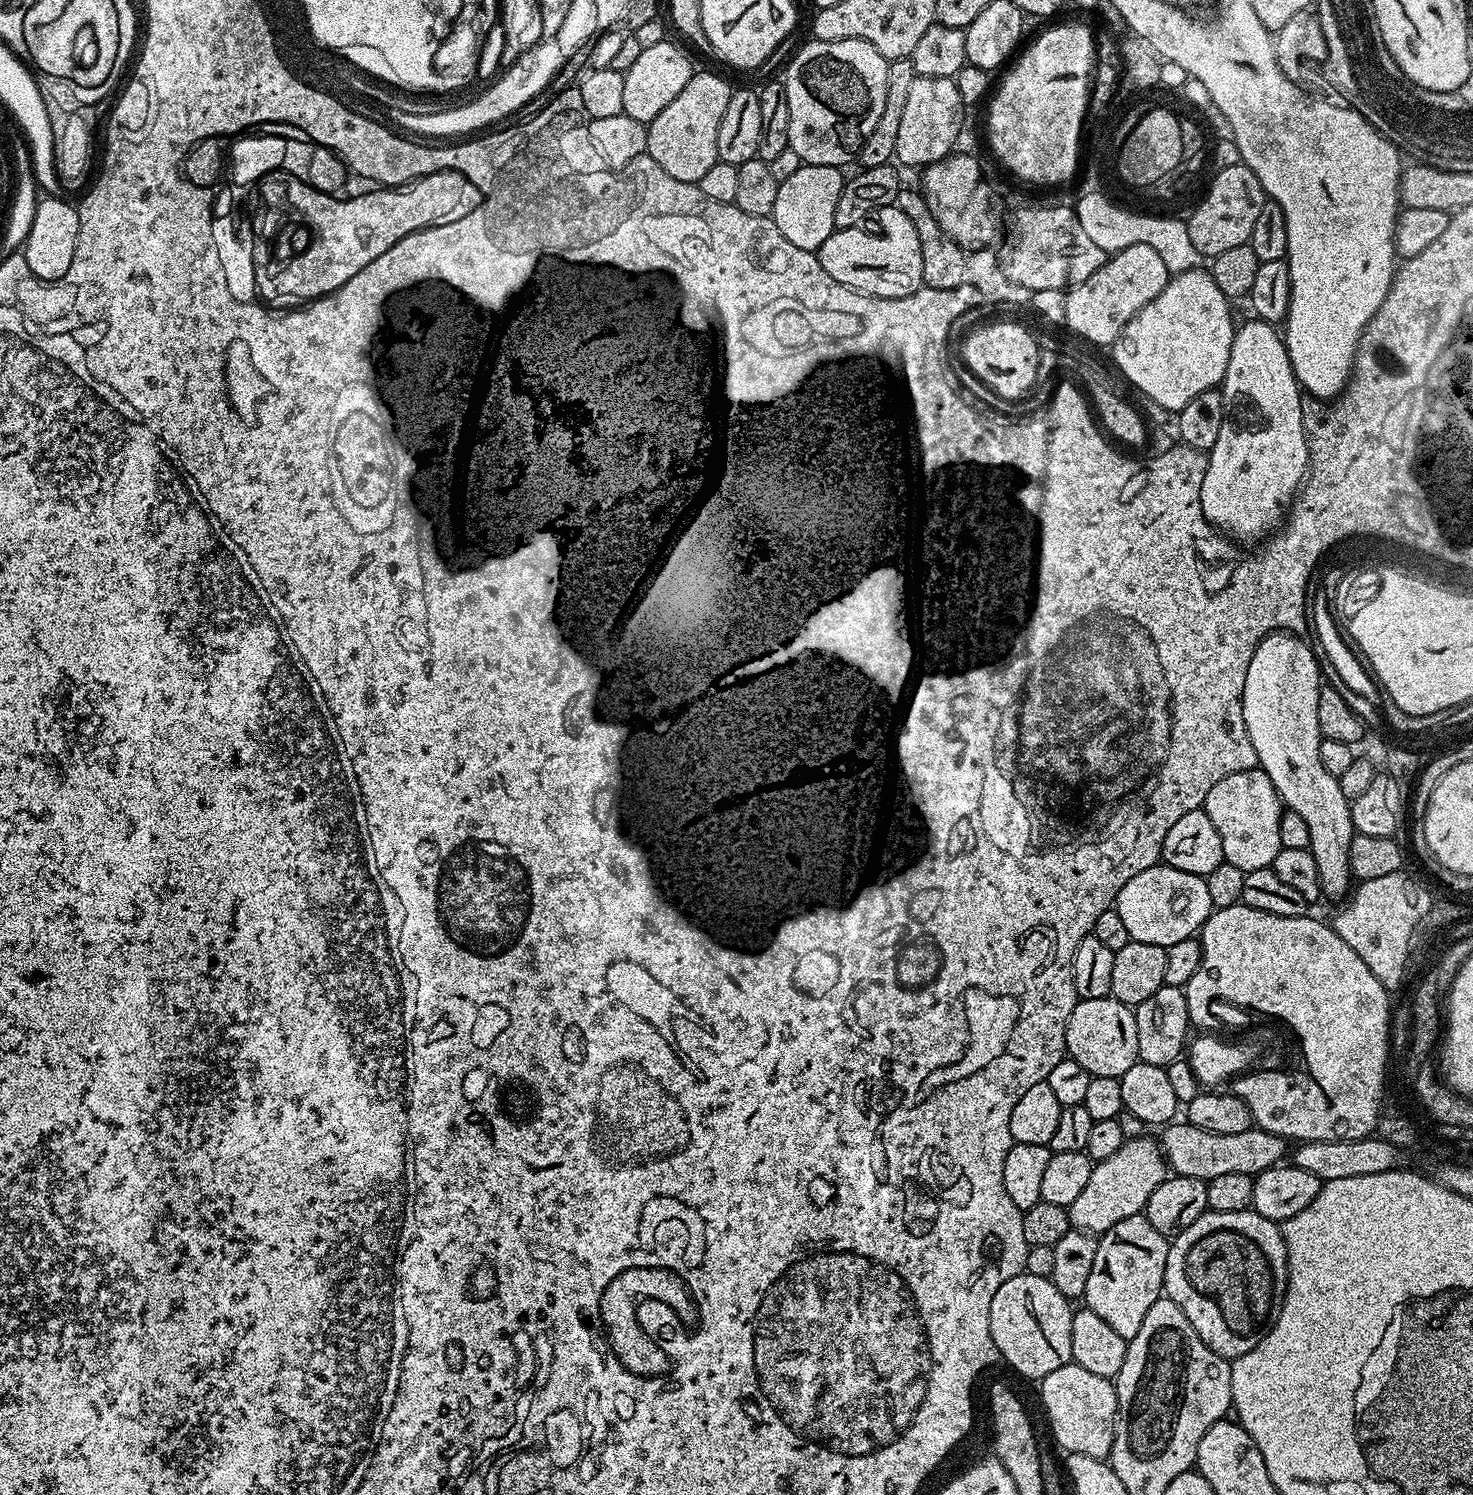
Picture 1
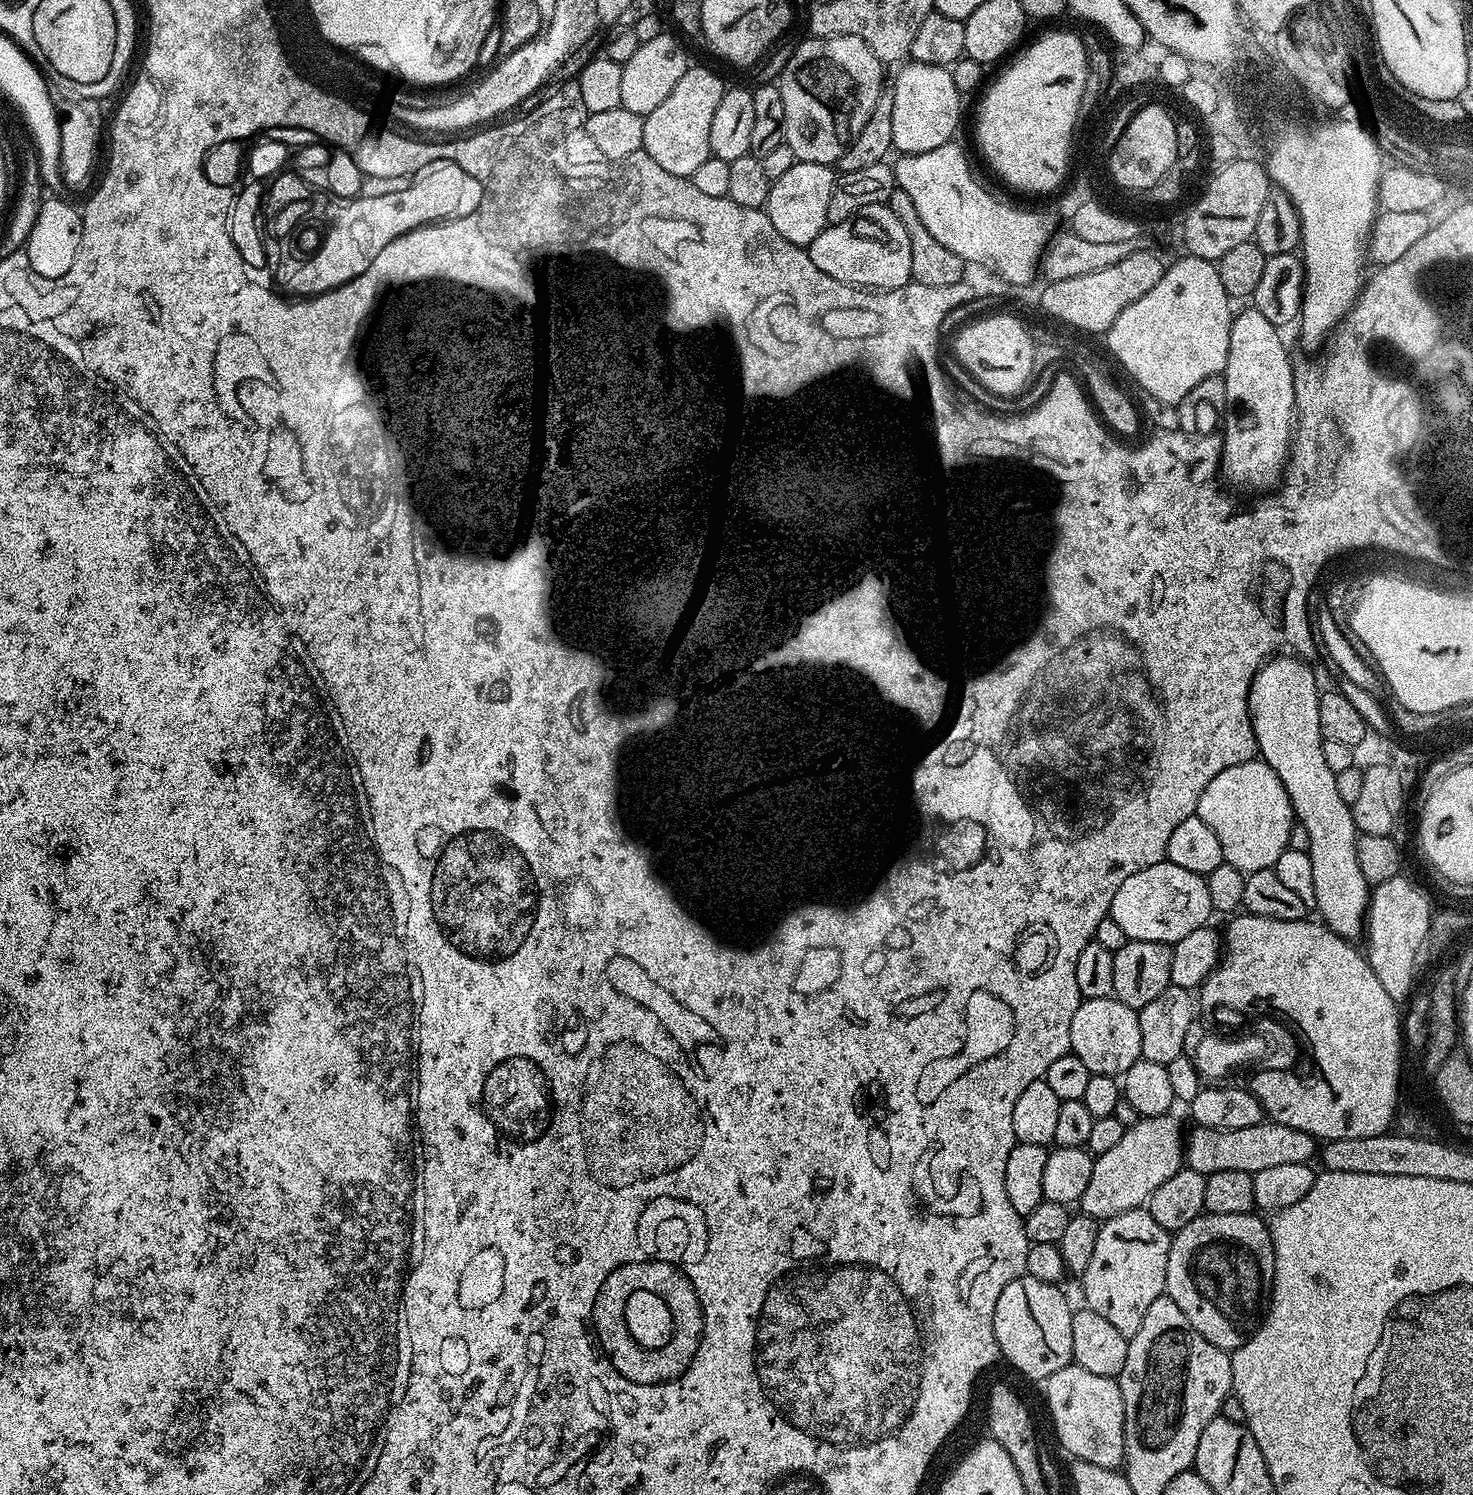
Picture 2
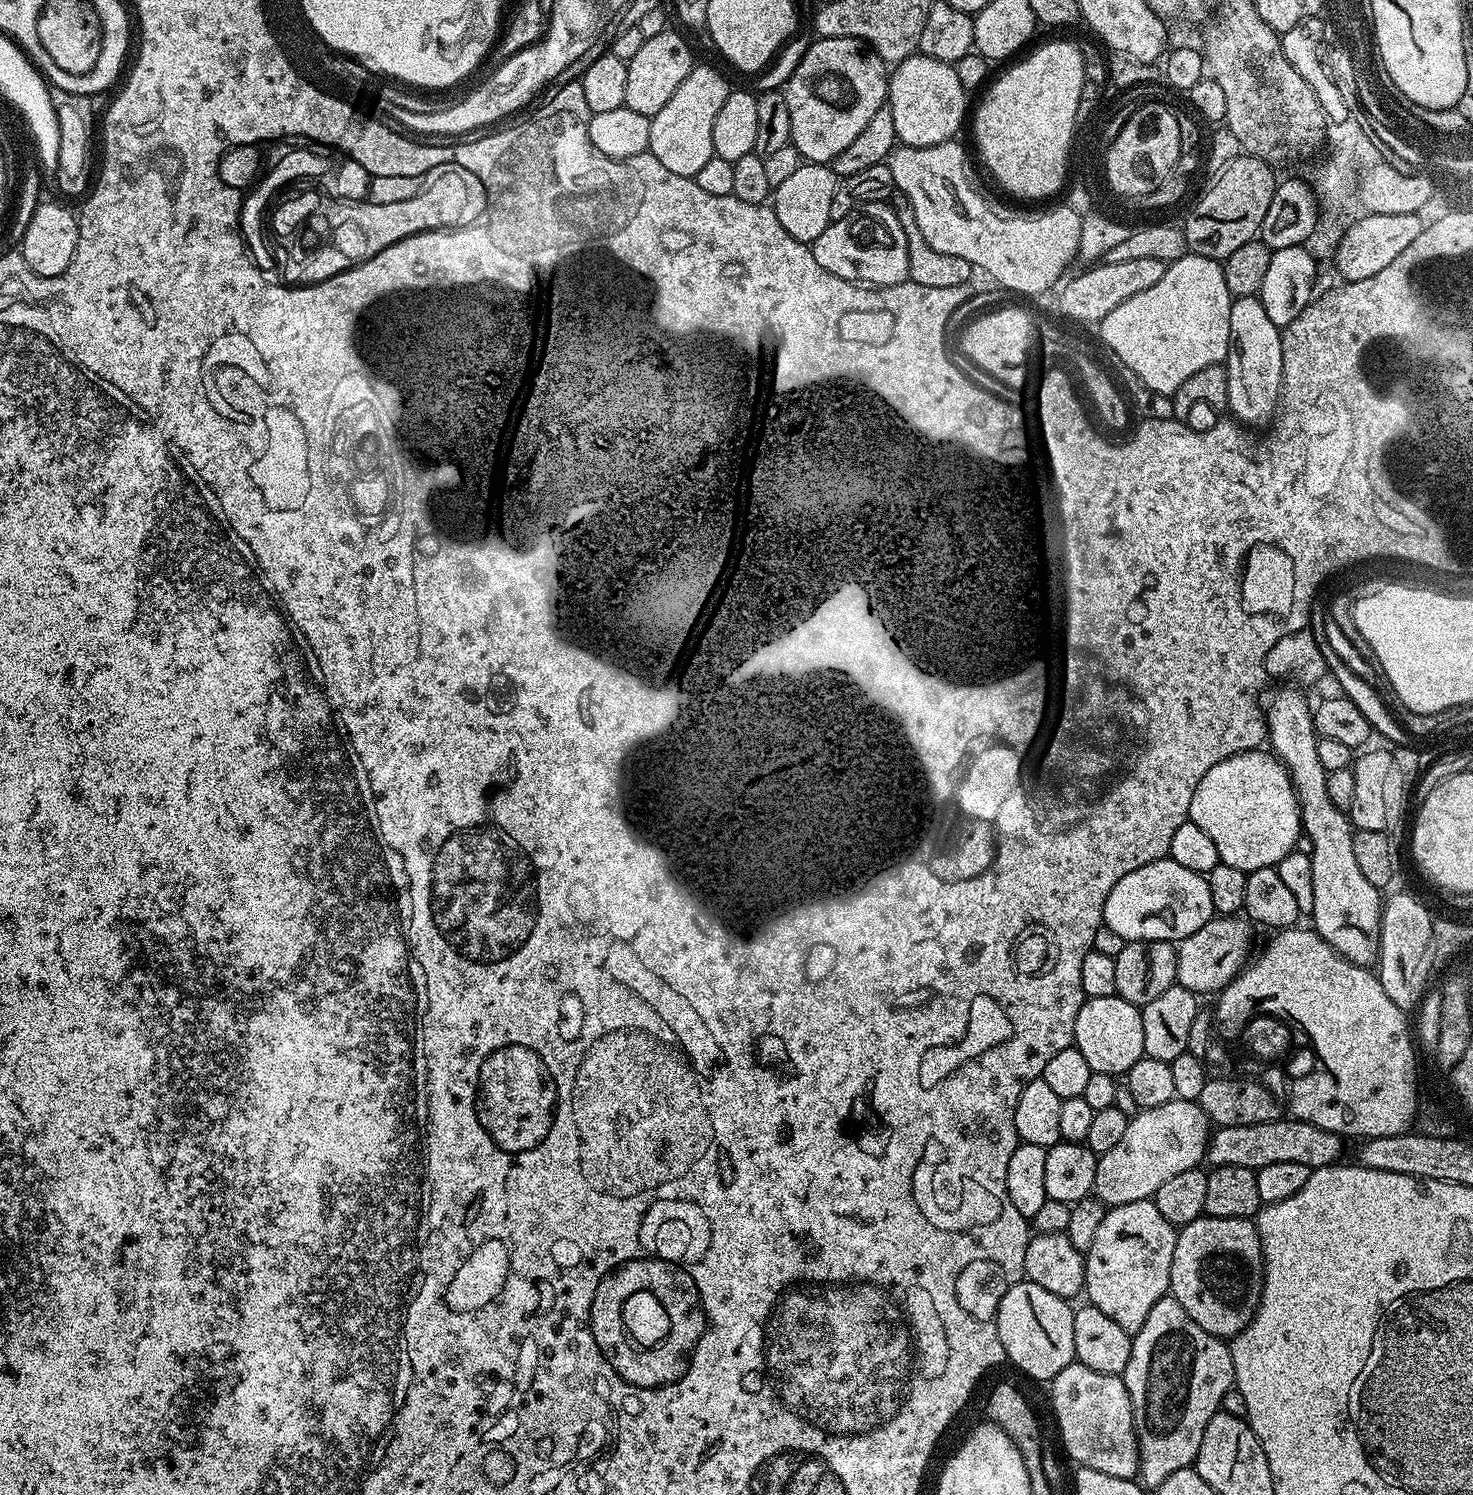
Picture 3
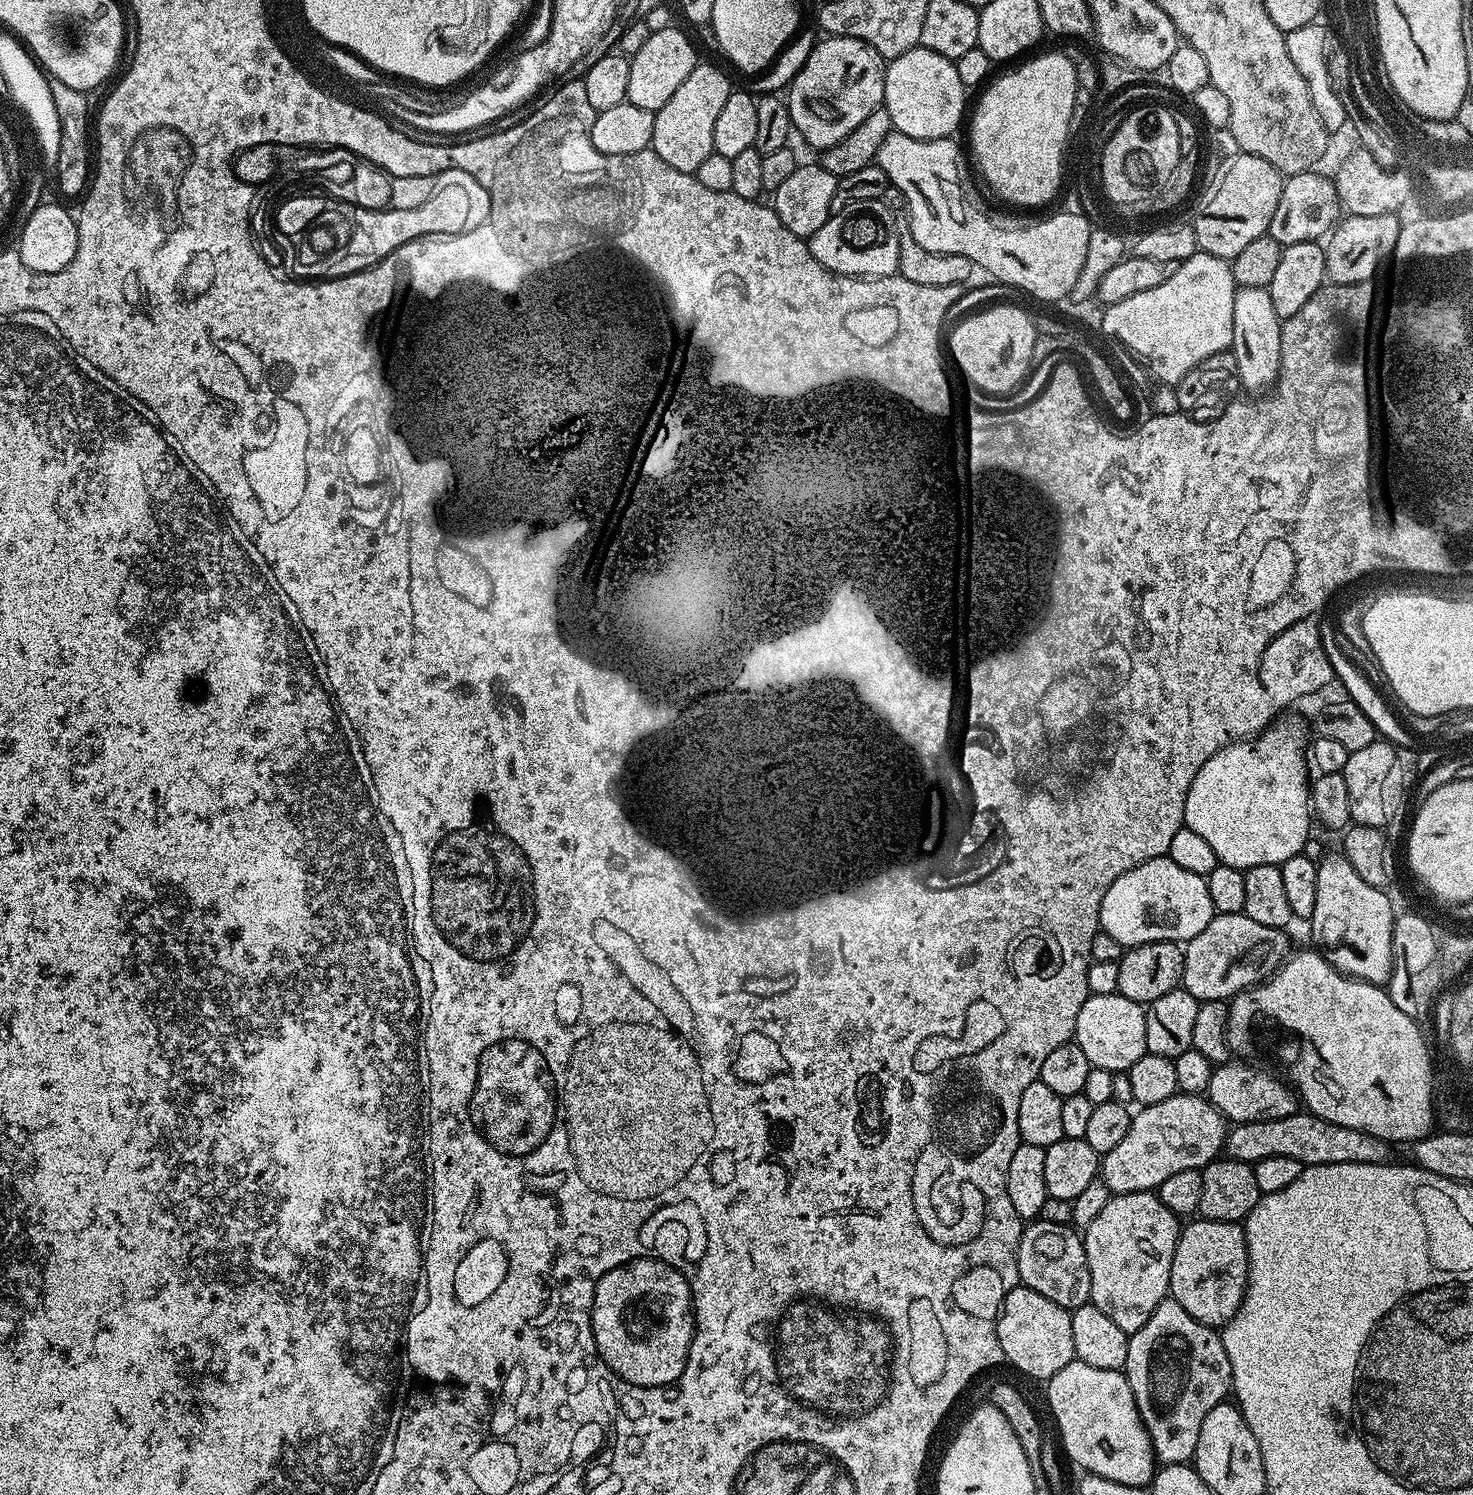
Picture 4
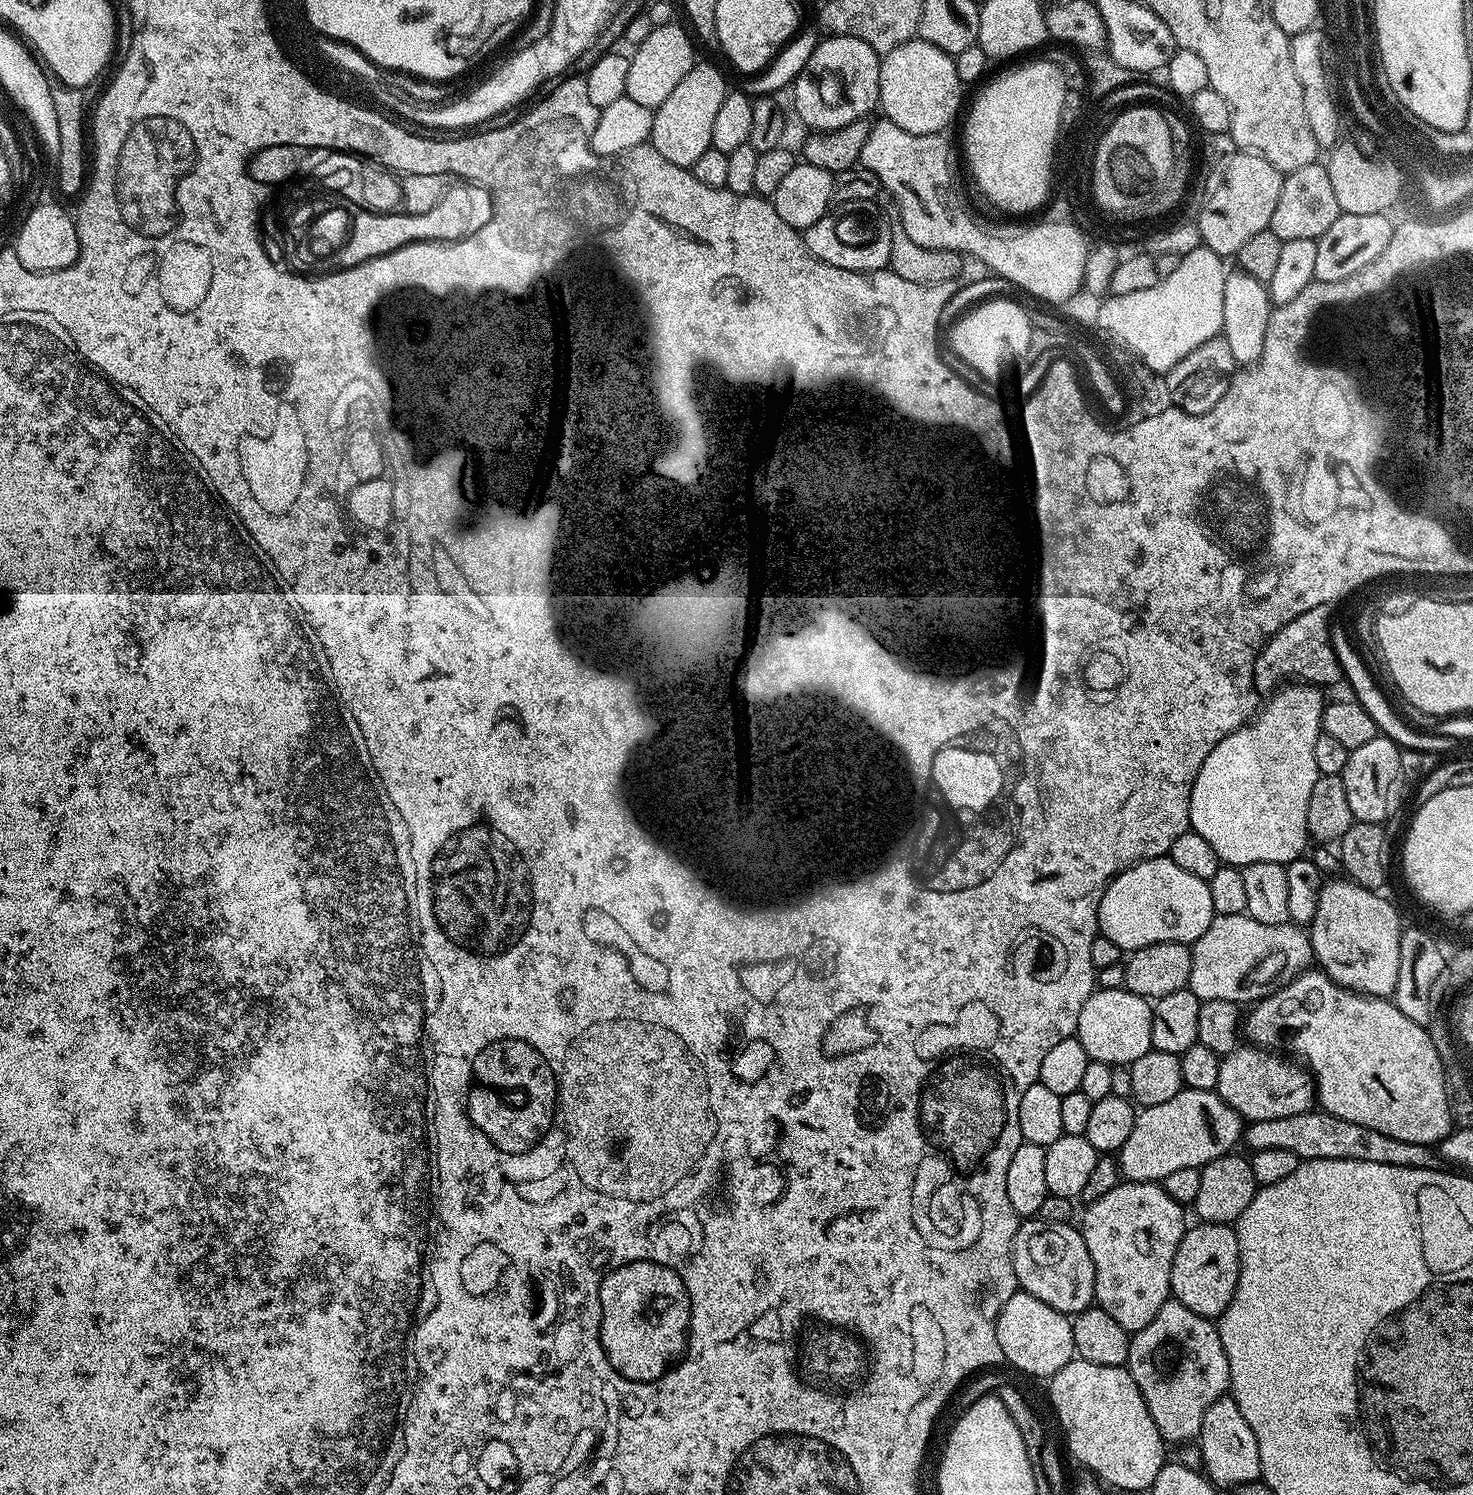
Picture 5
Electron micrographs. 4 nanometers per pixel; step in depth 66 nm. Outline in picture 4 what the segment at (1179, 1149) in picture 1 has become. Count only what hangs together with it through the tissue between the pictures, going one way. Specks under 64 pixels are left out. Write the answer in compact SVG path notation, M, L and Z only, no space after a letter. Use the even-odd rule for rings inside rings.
M1297 1110L1286 1118L1274 1118L1266 1122L1246 1122L1229 1127L1226 1152L1233 1160L1257 1164L1262 1158L1294 1158L1302 1165L1337 1164L1382 1164L1389 1159L1389 1141L1362 1130L1350 1130L1350 1126L1338 1126L1313 1116L1307 1110Z

